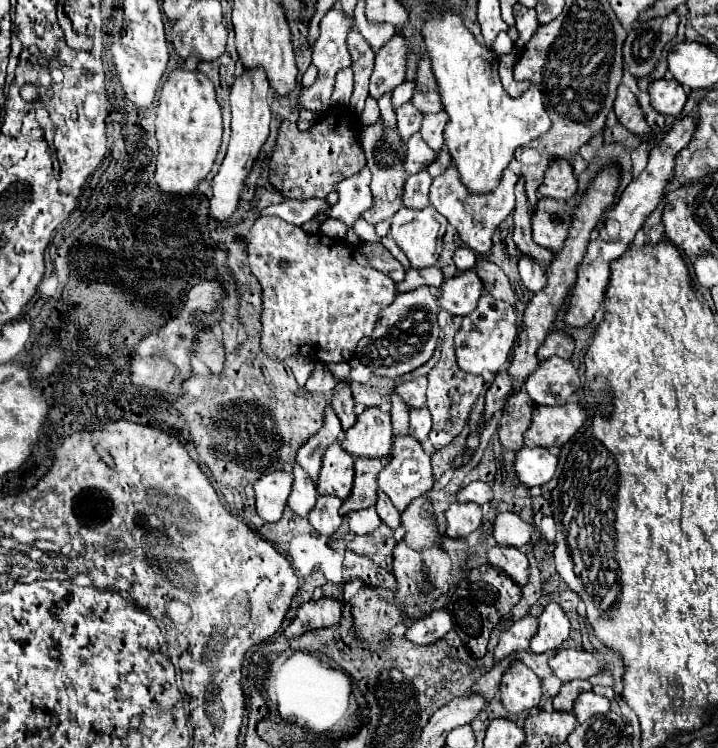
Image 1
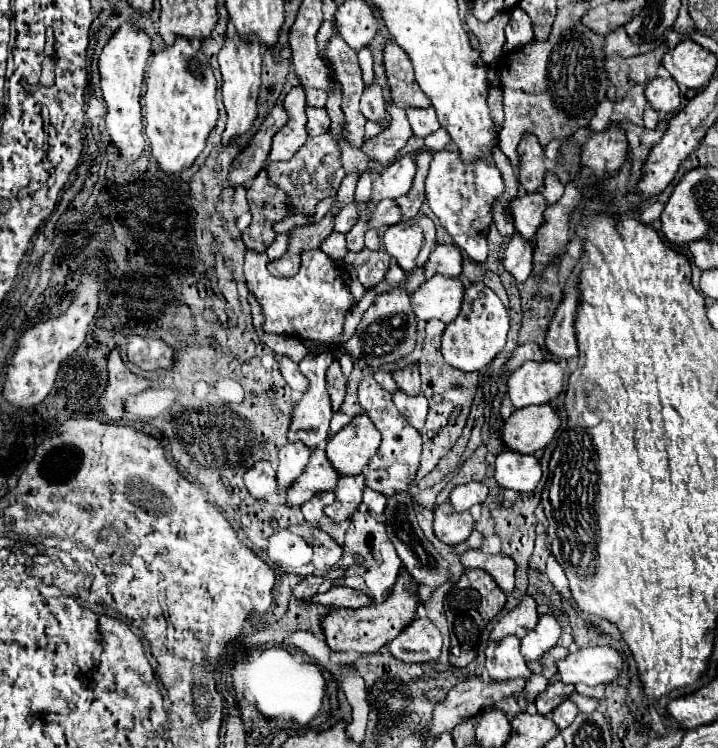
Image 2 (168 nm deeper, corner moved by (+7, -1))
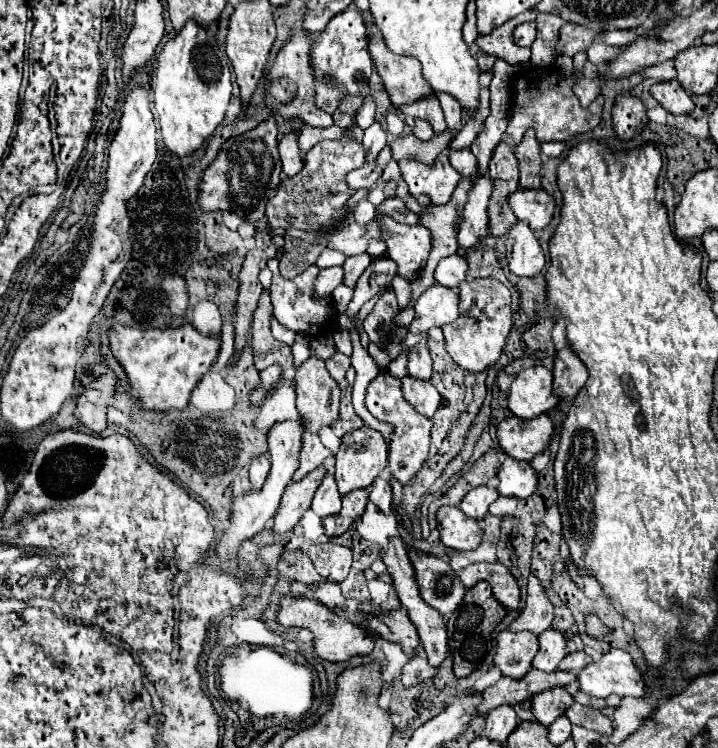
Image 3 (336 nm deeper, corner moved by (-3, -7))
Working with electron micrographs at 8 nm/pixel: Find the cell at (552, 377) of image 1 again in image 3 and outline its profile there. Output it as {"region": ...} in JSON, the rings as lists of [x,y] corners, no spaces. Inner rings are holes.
{"region":[[[532,366],[522,370],[510,386],[508,408],[518,418],[536,418],[554,408],[560,398],[554,394],[552,370]]]}

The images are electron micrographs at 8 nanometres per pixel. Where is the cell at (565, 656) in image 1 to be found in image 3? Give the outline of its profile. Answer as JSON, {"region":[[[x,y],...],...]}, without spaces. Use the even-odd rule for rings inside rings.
{"region":[[[610,648],[606,654],[602,654],[600,660],[584,666],[582,672],[578,674],[578,686],[582,692],[596,698],[606,698],[610,694],[616,694],[616,696],[642,696],[644,694],[644,680],[632,662],[632,656],[618,648]]]}

